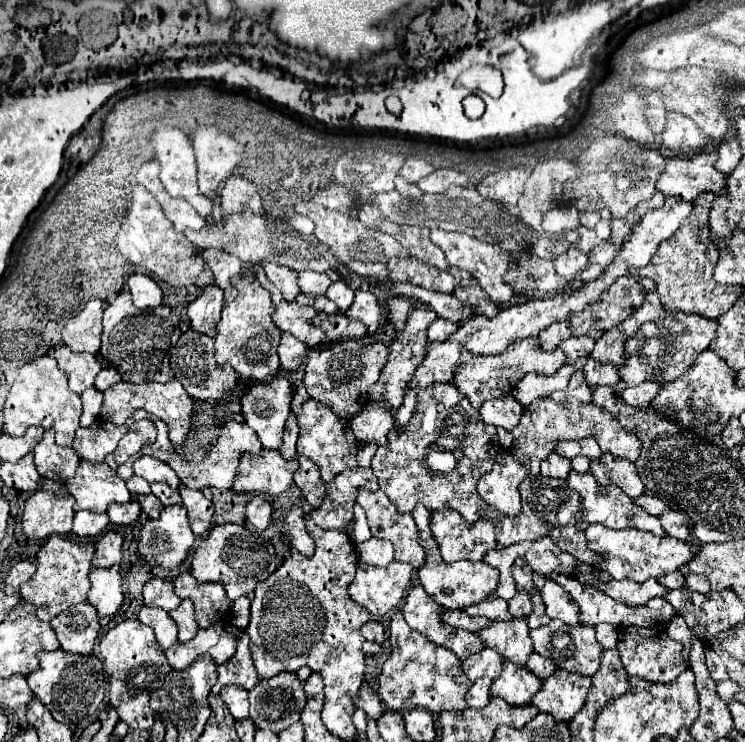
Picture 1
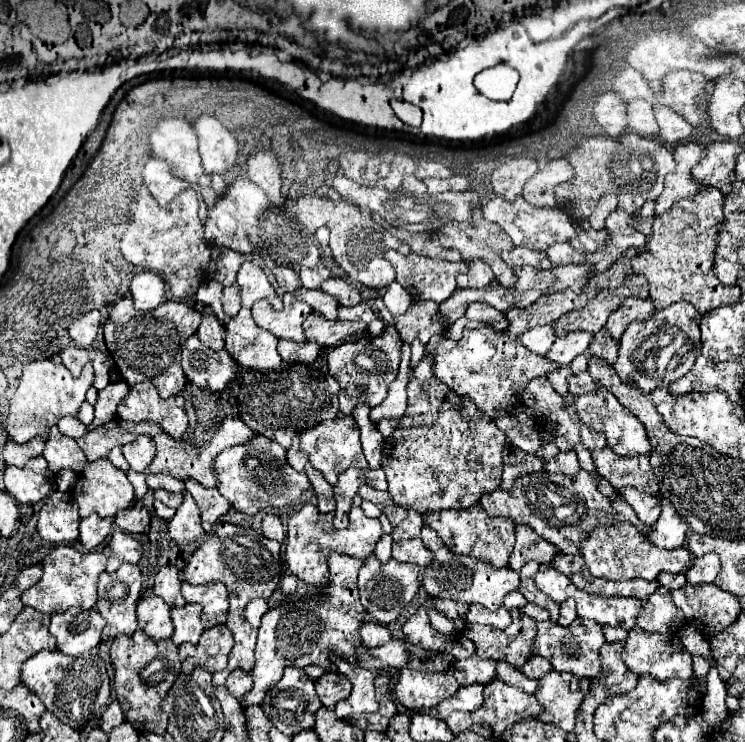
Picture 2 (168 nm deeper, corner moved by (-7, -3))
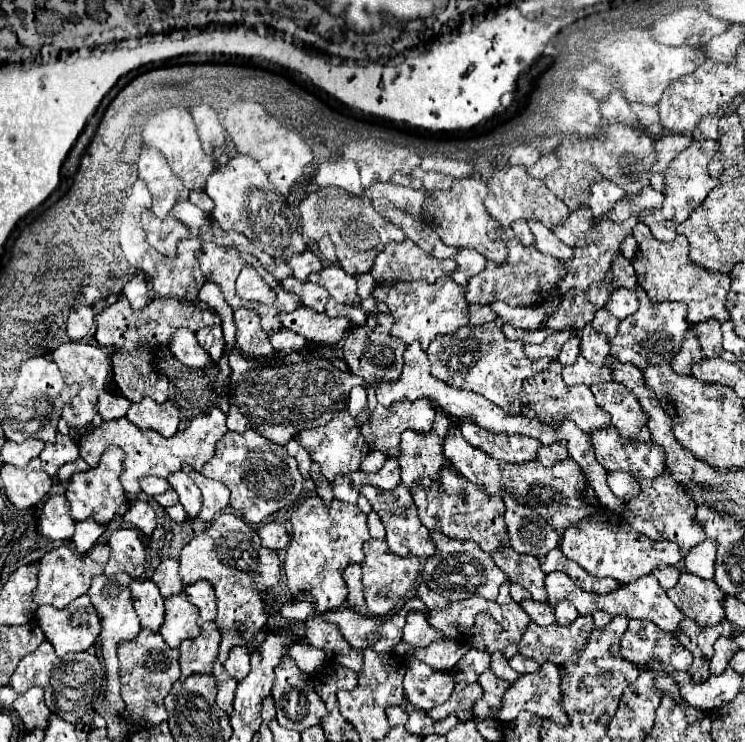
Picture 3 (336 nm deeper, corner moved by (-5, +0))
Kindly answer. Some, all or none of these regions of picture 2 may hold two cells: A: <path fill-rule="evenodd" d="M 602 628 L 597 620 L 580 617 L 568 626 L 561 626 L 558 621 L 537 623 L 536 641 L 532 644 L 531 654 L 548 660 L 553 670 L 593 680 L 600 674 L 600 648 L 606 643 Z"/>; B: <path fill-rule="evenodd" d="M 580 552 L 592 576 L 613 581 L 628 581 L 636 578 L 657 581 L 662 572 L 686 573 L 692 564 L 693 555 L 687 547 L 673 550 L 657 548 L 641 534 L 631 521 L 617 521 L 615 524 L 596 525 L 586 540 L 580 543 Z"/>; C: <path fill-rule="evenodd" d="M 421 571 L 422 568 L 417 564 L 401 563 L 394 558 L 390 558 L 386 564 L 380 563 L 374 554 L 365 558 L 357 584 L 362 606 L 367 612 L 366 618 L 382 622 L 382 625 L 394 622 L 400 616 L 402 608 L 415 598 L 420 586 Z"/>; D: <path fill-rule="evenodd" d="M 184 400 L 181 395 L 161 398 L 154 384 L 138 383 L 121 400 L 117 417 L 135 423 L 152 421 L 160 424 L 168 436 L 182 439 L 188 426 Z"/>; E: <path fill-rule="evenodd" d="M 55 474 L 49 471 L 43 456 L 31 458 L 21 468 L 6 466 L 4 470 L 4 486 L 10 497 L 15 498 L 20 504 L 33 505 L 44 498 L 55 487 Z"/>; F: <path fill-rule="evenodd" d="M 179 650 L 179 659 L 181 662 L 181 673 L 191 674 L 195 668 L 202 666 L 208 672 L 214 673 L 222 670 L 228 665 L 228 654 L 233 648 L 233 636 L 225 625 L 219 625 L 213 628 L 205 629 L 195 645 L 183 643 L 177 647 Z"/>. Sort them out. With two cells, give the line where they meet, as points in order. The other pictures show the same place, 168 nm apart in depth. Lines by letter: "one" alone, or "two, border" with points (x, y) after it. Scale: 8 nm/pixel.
A: one
B: one
C: one
D: one
E: one
F: one

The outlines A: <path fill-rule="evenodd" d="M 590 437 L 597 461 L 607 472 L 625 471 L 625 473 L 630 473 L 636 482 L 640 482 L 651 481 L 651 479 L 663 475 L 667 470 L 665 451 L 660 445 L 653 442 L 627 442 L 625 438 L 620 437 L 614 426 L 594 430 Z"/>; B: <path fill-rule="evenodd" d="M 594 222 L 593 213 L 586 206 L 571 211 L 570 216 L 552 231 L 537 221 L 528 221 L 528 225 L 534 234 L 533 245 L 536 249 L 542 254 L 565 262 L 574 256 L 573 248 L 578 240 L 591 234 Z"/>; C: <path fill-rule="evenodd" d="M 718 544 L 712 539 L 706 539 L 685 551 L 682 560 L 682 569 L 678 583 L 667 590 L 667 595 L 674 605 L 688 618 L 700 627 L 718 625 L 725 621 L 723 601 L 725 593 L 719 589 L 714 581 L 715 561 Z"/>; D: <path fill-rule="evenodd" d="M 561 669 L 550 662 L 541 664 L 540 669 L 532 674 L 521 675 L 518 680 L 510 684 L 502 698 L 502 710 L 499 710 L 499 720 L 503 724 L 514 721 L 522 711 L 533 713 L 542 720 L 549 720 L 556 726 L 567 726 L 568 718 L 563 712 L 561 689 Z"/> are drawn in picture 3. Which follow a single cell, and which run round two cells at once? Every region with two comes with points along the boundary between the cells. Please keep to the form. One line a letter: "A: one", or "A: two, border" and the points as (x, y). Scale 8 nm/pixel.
A: one
B: two, border (551, 231), (566, 244), (573, 247)
C: two, border (683, 571), (698, 574), (713, 580)
D: one

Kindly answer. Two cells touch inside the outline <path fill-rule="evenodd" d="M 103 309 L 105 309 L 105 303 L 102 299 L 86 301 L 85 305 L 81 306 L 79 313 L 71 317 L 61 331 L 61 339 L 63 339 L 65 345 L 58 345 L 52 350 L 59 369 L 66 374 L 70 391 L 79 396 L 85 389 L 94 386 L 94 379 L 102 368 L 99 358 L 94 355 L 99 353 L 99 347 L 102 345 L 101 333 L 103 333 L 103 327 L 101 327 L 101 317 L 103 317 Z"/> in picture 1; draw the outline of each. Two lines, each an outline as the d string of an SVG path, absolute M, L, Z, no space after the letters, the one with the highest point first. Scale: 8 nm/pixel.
M89 299L81 306L79 313L65 323L61 331L61 339L73 353L90 353L90 356L99 353L99 347L102 345L103 309L105 303L102 299Z
M58 345L52 352L59 369L66 374L70 391L80 396L94 386L94 379L102 368L99 358L90 353L73 353L67 345Z

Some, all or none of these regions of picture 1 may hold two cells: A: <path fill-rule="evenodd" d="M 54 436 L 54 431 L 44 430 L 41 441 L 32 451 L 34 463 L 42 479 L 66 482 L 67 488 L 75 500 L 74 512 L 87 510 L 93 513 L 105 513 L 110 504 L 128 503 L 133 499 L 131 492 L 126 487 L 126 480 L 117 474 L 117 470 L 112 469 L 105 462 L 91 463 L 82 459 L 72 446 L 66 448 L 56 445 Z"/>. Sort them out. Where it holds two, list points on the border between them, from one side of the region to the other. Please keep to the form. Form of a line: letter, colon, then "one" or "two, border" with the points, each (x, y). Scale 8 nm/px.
A: two, border (82, 459), (78, 463), (73, 475), (65, 481)

